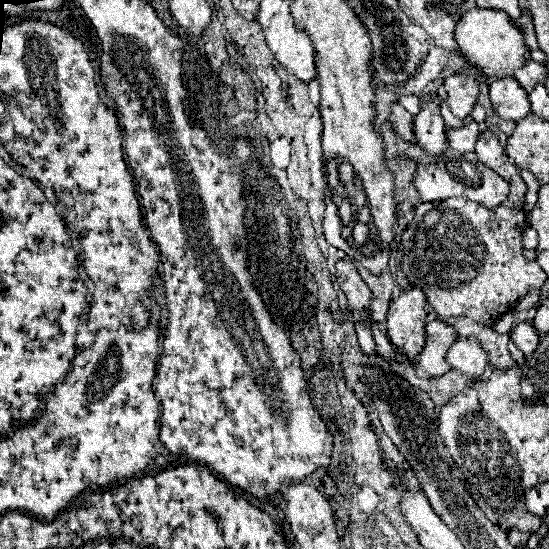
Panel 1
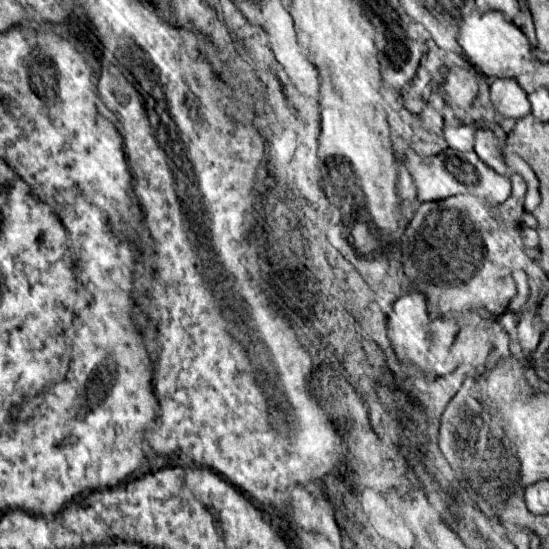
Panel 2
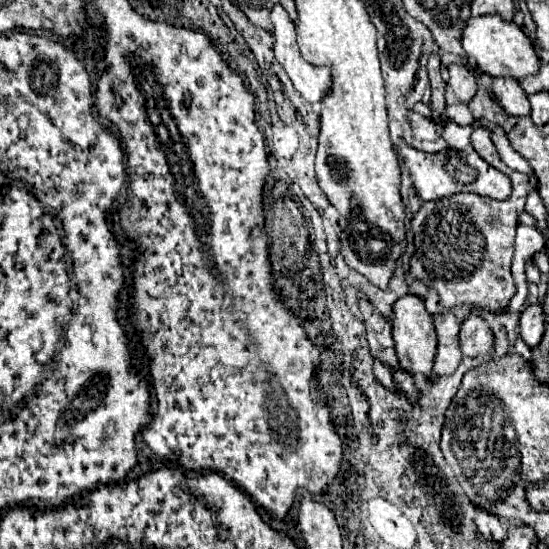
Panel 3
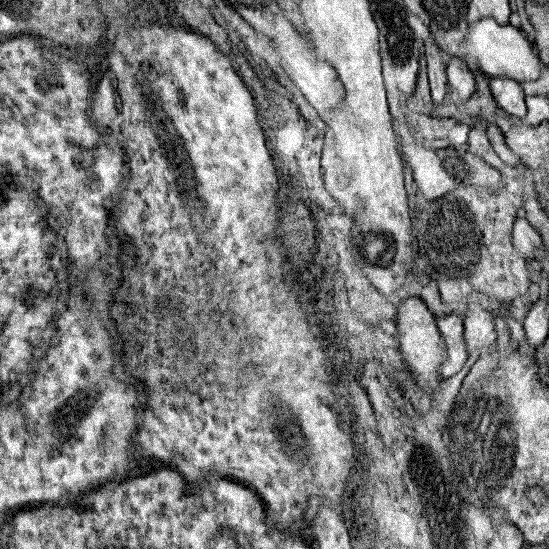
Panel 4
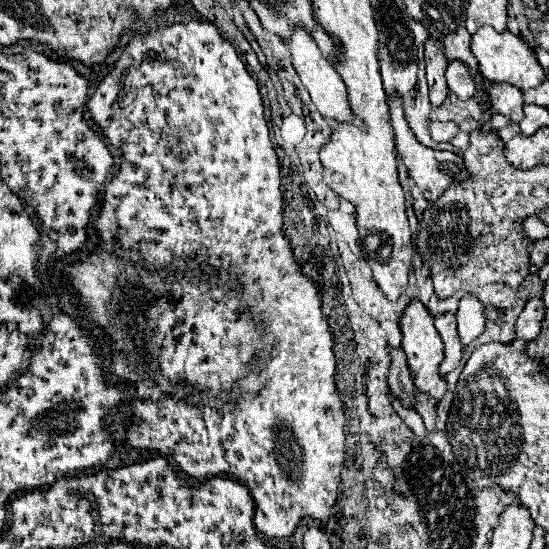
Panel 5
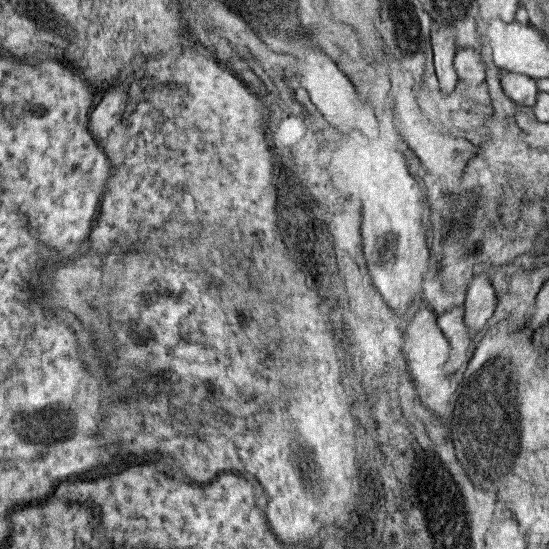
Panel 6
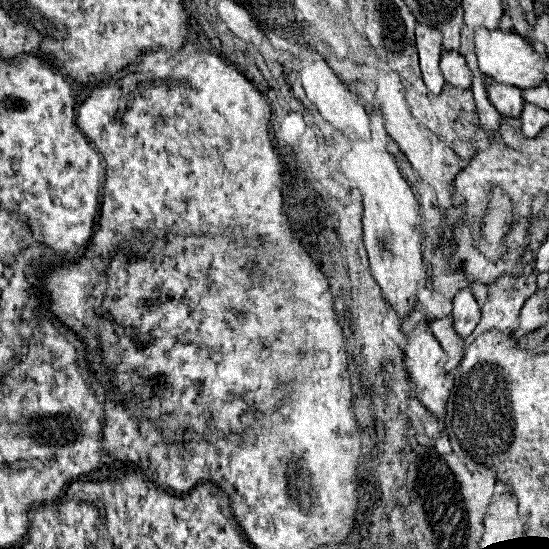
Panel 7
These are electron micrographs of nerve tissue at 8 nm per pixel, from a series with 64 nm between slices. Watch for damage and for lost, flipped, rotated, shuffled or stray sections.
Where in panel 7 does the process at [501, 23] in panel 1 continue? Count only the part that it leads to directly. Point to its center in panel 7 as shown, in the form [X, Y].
[508, 58]

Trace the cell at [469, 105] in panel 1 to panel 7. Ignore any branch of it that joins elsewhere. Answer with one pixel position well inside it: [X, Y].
[455, 67]

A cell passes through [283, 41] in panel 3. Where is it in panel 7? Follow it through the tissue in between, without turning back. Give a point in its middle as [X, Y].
[346, 111]

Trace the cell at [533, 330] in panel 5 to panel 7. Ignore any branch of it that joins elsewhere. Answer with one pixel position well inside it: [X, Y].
[534, 314]

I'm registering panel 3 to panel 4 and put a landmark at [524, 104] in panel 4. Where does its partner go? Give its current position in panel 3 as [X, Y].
[527, 103]

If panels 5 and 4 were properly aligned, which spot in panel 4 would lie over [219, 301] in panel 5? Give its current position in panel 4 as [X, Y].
[215, 309]

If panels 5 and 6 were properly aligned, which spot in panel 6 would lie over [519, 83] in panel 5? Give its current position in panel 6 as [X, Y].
[530, 71]

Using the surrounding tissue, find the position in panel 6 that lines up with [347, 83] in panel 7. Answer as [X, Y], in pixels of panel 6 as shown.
[358, 84]

